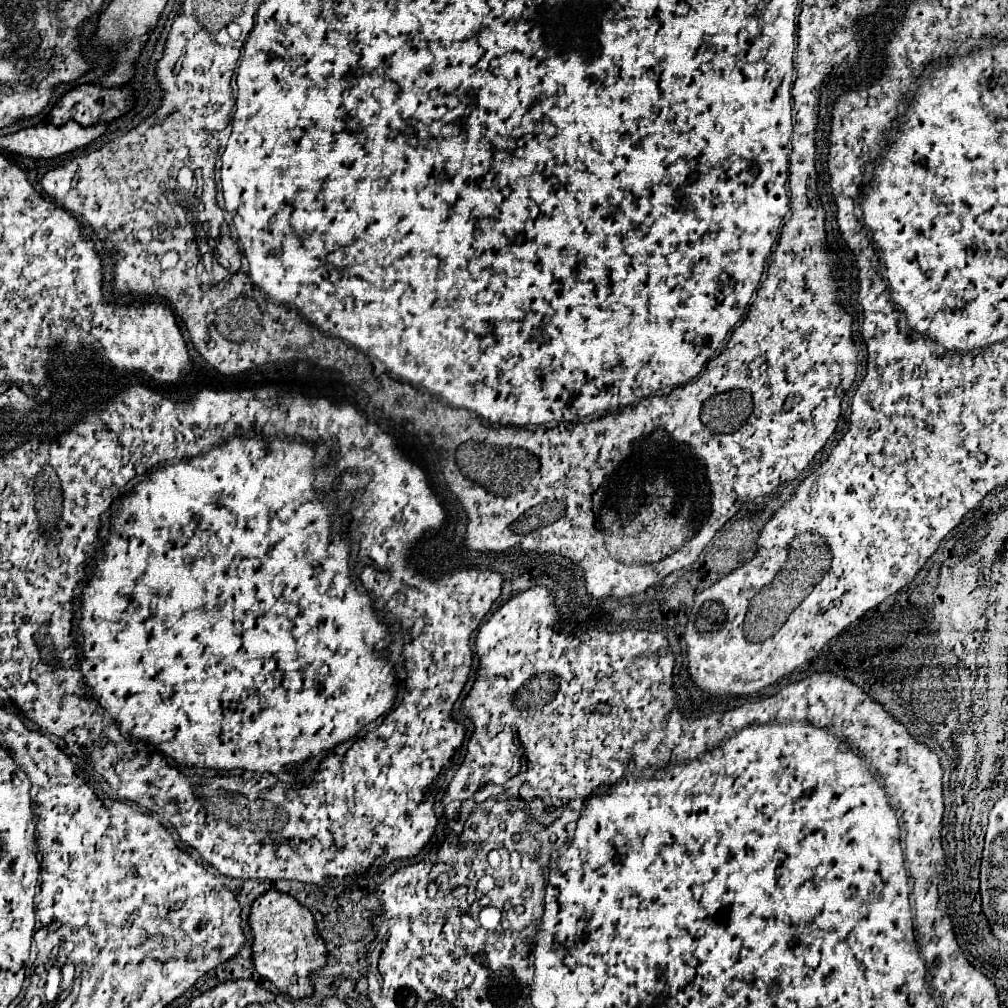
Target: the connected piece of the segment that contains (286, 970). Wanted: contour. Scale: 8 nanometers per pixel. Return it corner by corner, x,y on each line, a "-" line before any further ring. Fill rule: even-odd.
270,889
252,903
248,923
254,935
252,963
256,971
292,999
312,995
310,975
326,963
326,947
322,937
316,935
316,923
310,909
300,905
292,895

